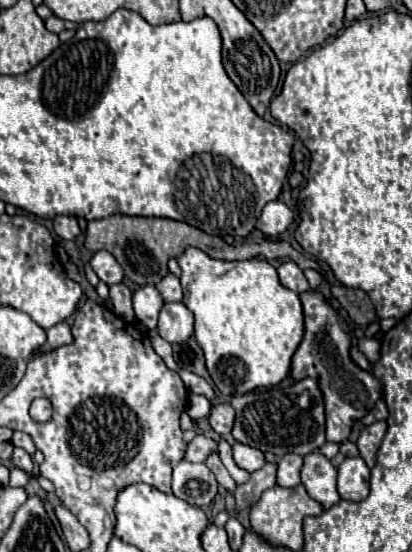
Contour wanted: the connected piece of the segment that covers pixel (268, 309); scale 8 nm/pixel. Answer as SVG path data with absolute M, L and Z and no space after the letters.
M185 248L181 256L177 256L179 268L181 268L181 286L183 286L183 304L193 312L195 316L195 338L197 344L201 346L203 354L205 354L205 364L207 364L207 372L213 378L215 386L219 388L219 392L223 396L233 396L233 394L247 394L255 388L263 388L263 386L275 386L279 384L283 378L289 376L289 366L291 366L291 356L295 354L301 338L303 338L303 308L301 308L301 300L293 290L287 290L279 278L277 278L277 270L265 260L265 258L249 258L249 260L215 260L209 254L205 254L199 248Z

